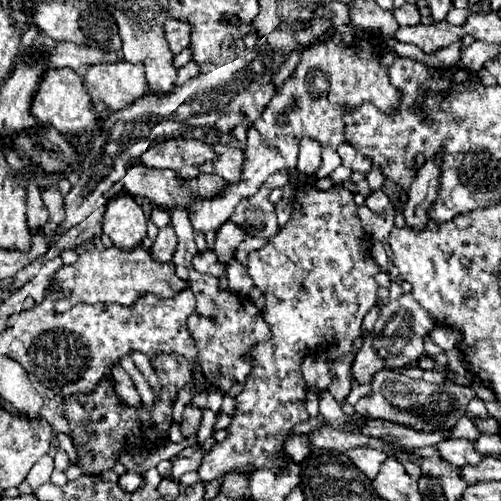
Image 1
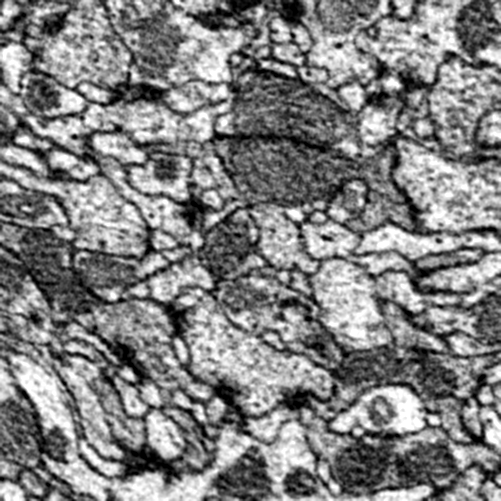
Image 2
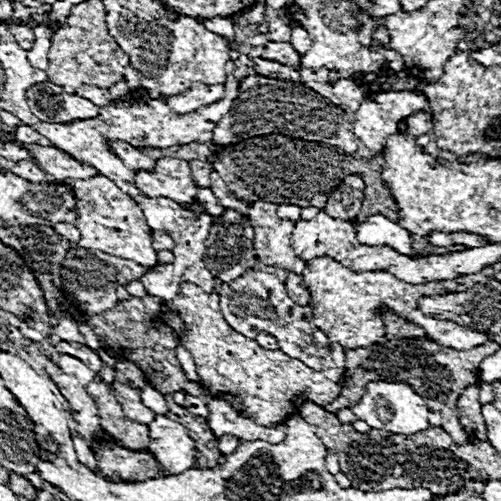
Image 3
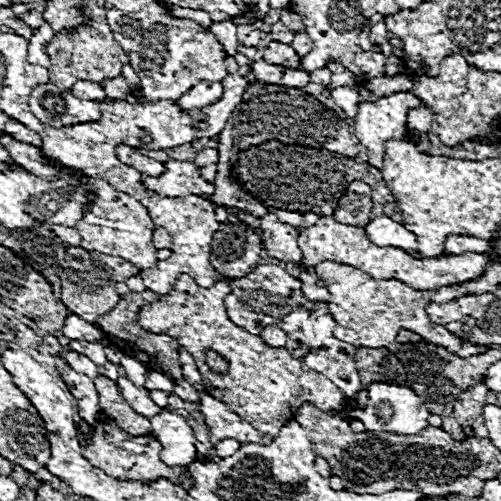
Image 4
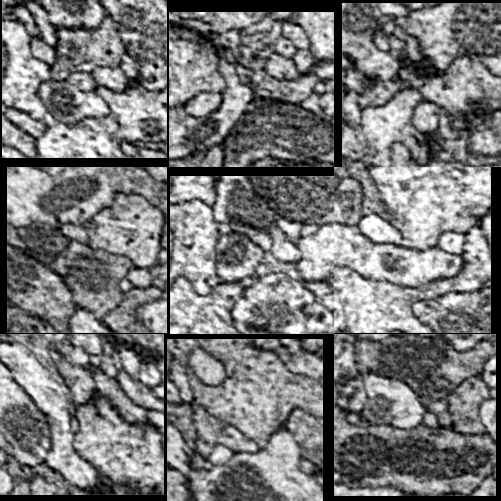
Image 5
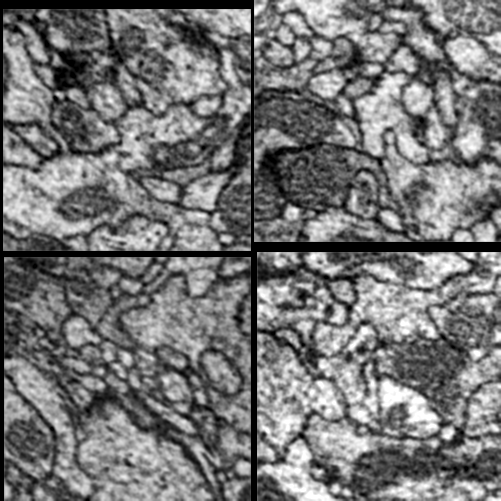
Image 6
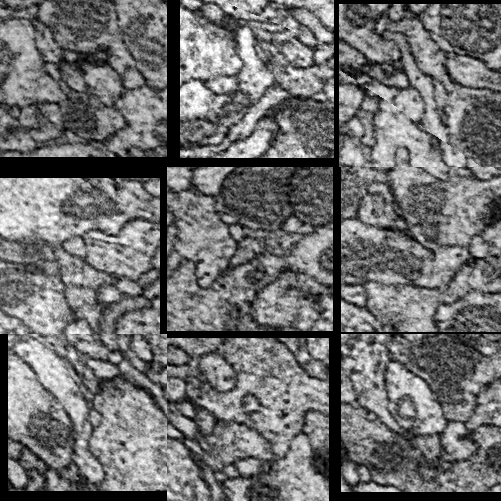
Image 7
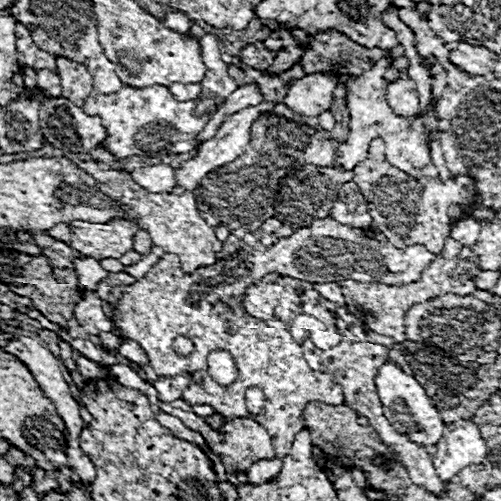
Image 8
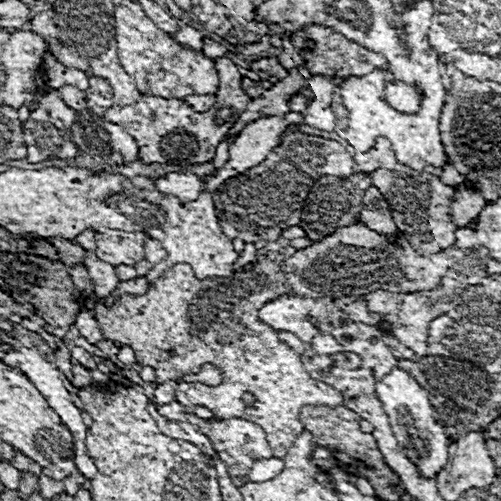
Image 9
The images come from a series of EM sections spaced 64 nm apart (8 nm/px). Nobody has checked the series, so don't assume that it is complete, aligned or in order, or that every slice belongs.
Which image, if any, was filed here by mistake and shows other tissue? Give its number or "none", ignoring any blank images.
1

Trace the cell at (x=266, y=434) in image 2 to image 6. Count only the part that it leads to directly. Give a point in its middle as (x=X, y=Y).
(x=231, y=443)

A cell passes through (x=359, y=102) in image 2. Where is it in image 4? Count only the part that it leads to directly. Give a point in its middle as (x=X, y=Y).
(x=346, y=98)

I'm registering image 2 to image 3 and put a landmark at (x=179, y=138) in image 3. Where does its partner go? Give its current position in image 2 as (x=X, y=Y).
(x=181, y=137)

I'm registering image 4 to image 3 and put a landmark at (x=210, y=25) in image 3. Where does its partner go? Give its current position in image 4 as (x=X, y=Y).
(x=211, y=24)

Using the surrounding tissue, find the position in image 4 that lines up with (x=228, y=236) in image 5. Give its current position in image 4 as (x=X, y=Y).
(x=226, y=228)

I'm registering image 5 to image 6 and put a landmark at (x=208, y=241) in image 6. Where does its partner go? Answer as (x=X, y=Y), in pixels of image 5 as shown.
(x=209, y=235)

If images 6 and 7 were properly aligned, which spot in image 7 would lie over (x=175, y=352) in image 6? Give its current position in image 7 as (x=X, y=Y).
(x=177, y=352)

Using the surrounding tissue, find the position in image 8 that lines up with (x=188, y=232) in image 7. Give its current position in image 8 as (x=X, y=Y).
(x=168, y=230)

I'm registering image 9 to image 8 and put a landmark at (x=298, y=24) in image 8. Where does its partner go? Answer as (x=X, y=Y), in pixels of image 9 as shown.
(x=296, y=25)

